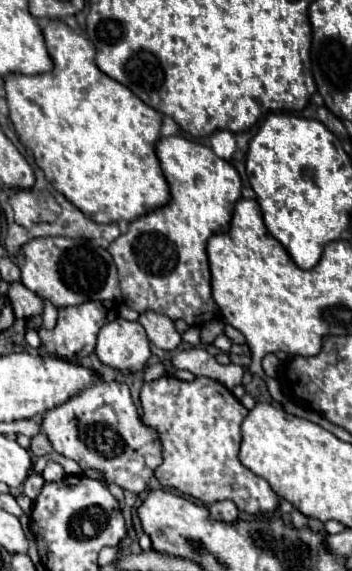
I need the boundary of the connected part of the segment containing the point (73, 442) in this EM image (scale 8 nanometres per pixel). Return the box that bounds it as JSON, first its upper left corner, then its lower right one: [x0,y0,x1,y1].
[42,382,162,494]

